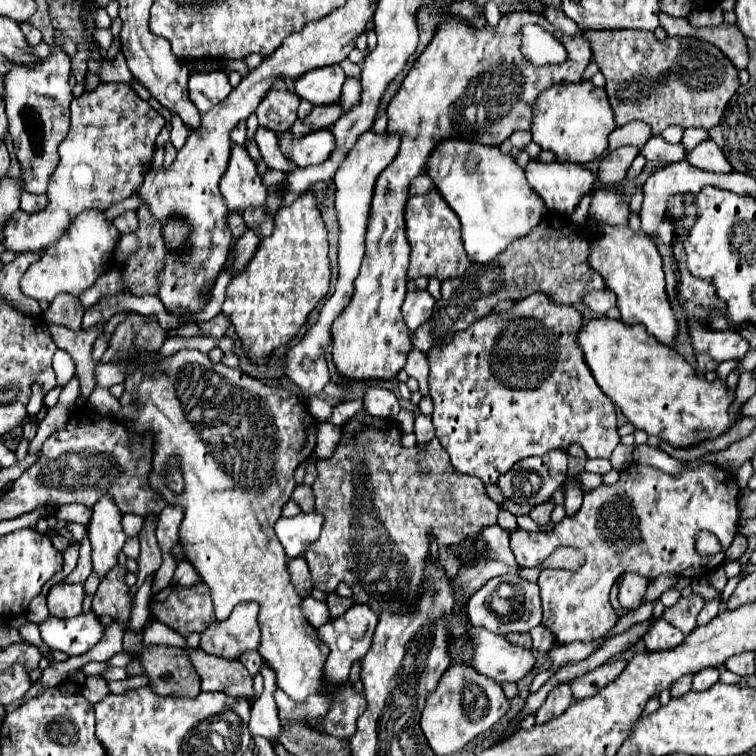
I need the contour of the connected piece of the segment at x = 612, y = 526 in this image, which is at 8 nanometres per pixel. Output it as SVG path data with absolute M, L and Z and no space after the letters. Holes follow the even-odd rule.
M631 463L627 471L621 471L621 477L615 485L599 485L593 491L587 491L583 495L583 505L573 517L565 517L551 533L539 531L529 533L523 529L517 529L511 533L511 551L519 565L539 565L543 559L547 559L557 547L573 547L585 553L585 563L577 571L569 569L543 569L539 575L537 585L541 587L541 599L543 599L543 621L541 625L551 631L555 645L567 645L573 641L581 643L593 643L597 639L603 639L619 621L619 615L609 603L609 591L613 583L627 571L639 573L647 579L655 579L659 575L677 575L677 577L699 577L705 575L709 569L717 569L717 565L723 565L725 551L733 543L737 529L739 529L739 487L735 483L735 477L711 463L699 465L691 471L683 471L681 475L667 475L659 469L653 469L649 465ZM699 531L711 531L717 535L721 543L721 551L711 557L703 557L695 551L695 535Z

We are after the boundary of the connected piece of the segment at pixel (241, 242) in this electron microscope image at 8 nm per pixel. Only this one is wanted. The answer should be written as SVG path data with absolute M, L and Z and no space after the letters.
M247 229L239 239L235 239L233 243L233 251L235 251L235 263L233 263L233 275L237 275L253 257L255 249L259 245L259 235L253 229Z

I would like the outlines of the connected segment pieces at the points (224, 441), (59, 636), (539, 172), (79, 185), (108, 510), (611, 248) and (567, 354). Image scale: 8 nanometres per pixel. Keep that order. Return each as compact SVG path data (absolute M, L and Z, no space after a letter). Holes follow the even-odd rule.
M197 349L177 351L161 359L155 359L155 351L143 351L125 361L113 359L111 363L129 369L123 381L125 391L119 401L121 409L117 419L133 437L147 433L153 435L153 459L147 485L159 493L167 505L185 509L185 517L179 527L179 545L183 547L185 557L193 563L201 581L209 587L217 619L227 619L233 607L241 601L257 601L261 605L259 655L275 669L277 687L293 701L301 701L311 693L317 693L321 689L321 671L329 655L329 647L317 639L317 633L299 609L301 597L295 593L289 579L287 557L273 531L275 521L281 517L281 507L289 501L297 485L293 479L295 467L315 449L317 421L307 407L299 403L293 391L269 389L259 379L253 379L239 369L213 363ZM173 455L179 459L179 469L185 481L185 491L181 491L181 495L171 491L167 485L165 469L169 469L167 461Z
M93 611L81 613L73 619L49 617L39 627L41 627L41 639L51 649L63 651L69 657L87 653L105 635L105 625Z
M531 159L525 175L533 191L545 201L547 209L569 217L583 193L593 191L593 173L577 163L541 163Z
M101 83L95 89L85 89L81 97L71 101L71 129L65 141L59 145L59 163L49 179L47 187L47 207L38 213L27 213L22 209L5 225L3 243L15 253L41 251L53 243L71 227L73 219L87 209L105 211L117 201L123 201L139 191L145 173L151 169L151 159L155 153L155 139L165 127L165 117L159 115L147 101L143 101L129 83Z
M105 497L95 503L89 521L89 539L93 545L93 571L99 579L105 579L117 567L117 557L127 539L121 529L121 511L117 511L113 499Z
M593 225L593 233L599 235L595 239L589 263L597 269L605 281L607 289L617 295L617 307L621 311L621 321L627 325L643 323L651 335L657 337L667 347L675 345L679 335L679 325L675 319L673 305L665 291L665 277L661 269L661 255L649 235L643 231L633 231L629 227L611 227L611 225Z
M533 293L521 301L517 301L509 311L503 313L489 313L481 319L477 319L477 323L469 325L465 331L457 333L449 343L441 343L441 345L433 345L427 353L427 361L429 361L429 389L431 389L431 399L435 405L433 411L433 425L437 431L437 439L441 441L441 445L445 447L445 451L451 457L451 465L467 475L475 475L479 477L483 483L491 483L497 481L499 475L503 475L505 471L509 471L509 467L529 455L545 455L553 449L561 449L567 451L573 443L579 443L587 455L591 459L611 459L613 449L619 443L619 433L617 433L617 415L615 415L615 403L611 399L605 397L605 393L599 389L599 385L595 383L583 355L581 349L577 345L577 331L583 325L583 317L581 313L573 307L573 305L557 305L553 299L549 299L549 295L543 293Z

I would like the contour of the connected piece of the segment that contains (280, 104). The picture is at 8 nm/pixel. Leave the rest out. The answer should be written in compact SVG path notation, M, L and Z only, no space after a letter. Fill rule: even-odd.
M271 89L255 111L257 117L259 117L259 125L273 129L275 133L291 129L293 121L297 119L297 105L299 105L299 97L295 93ZM271 113L275 113L279 121L271 121L269 119Z

